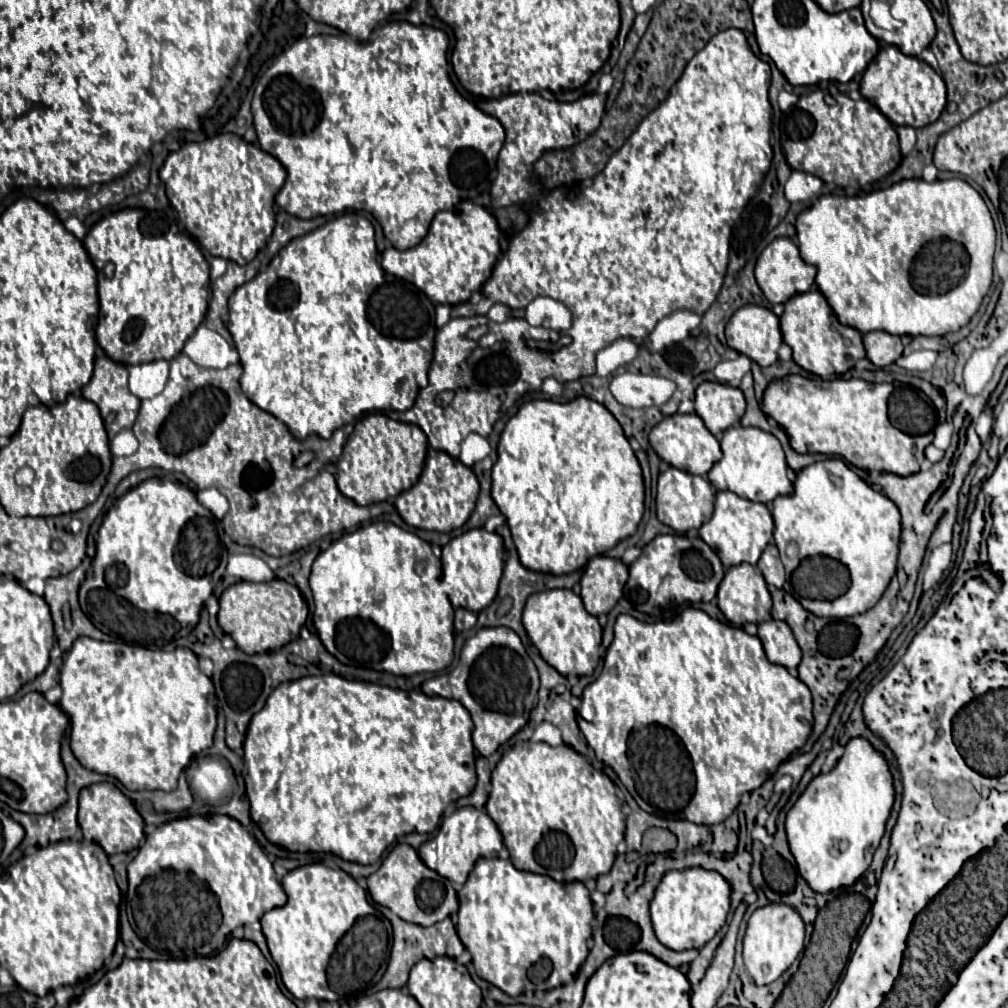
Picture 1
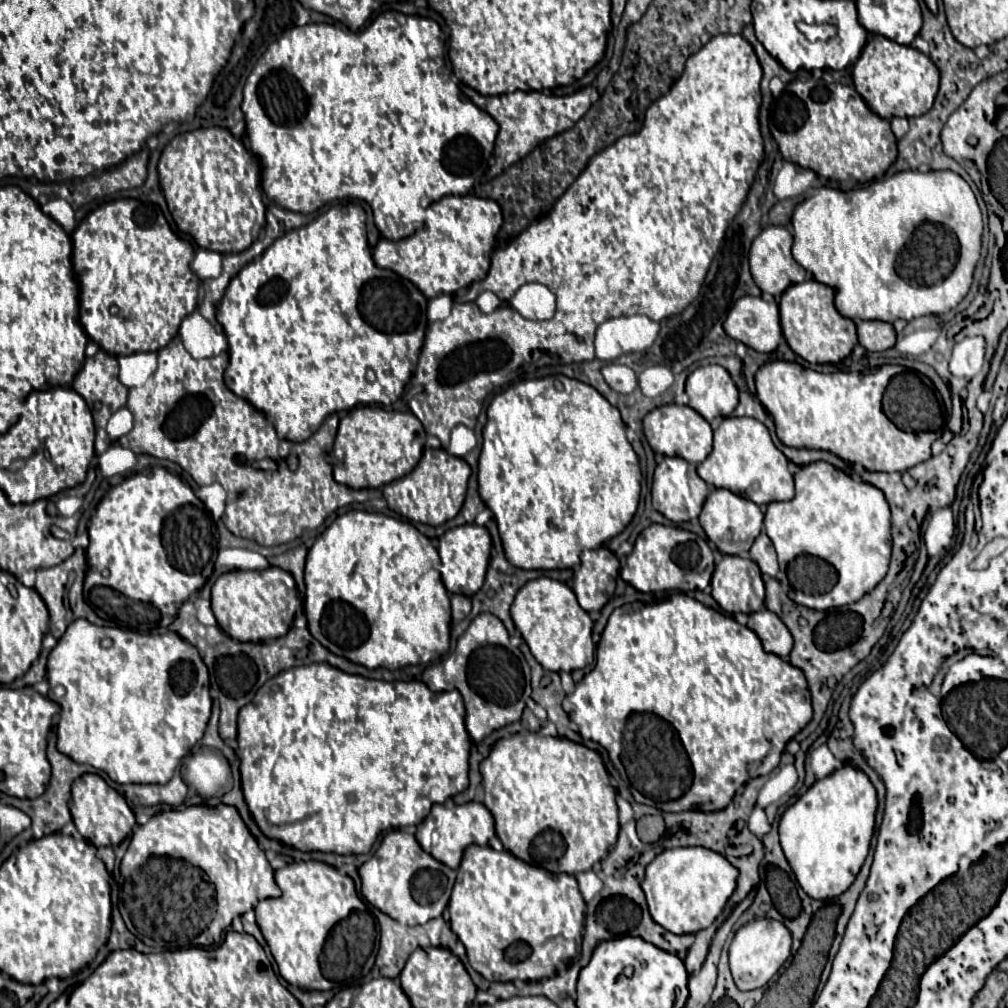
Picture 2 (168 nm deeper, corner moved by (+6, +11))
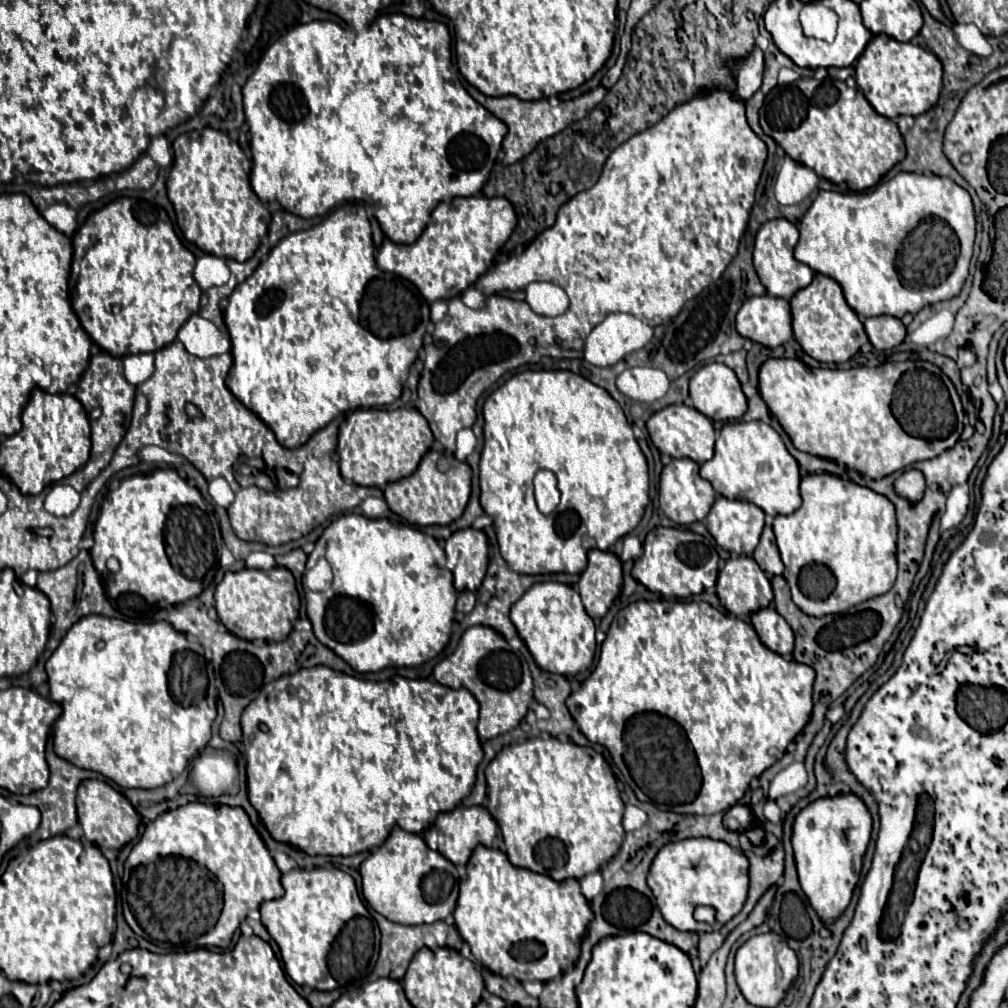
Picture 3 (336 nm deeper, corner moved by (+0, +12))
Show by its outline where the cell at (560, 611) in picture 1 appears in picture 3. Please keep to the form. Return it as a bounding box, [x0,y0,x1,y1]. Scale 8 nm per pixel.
[511,581,595,675]

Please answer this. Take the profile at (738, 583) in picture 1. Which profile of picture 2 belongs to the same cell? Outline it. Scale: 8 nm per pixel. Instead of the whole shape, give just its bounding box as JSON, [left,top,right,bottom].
[711,556,765,614]

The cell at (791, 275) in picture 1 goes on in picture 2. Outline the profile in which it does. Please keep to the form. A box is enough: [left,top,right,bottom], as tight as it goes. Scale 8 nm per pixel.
[749,226,807,300]

